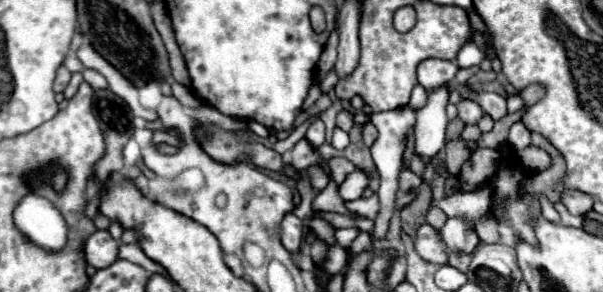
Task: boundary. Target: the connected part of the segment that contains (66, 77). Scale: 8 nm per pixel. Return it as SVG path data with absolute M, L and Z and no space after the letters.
M62 65L62 67L58 69L56 79L54 79L54 91L56 91L56 93L64 91L64 87L68 85L68 81L70 81L70 71L68 71L68 69Z

